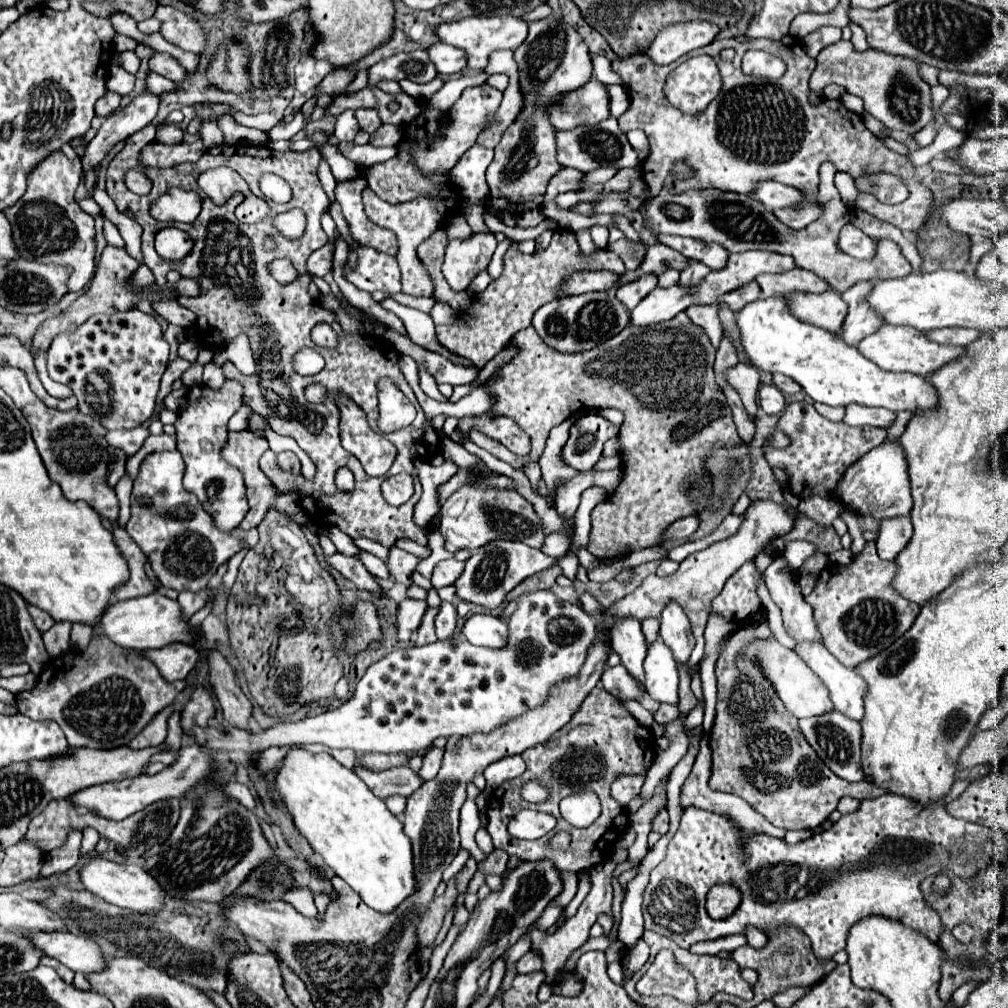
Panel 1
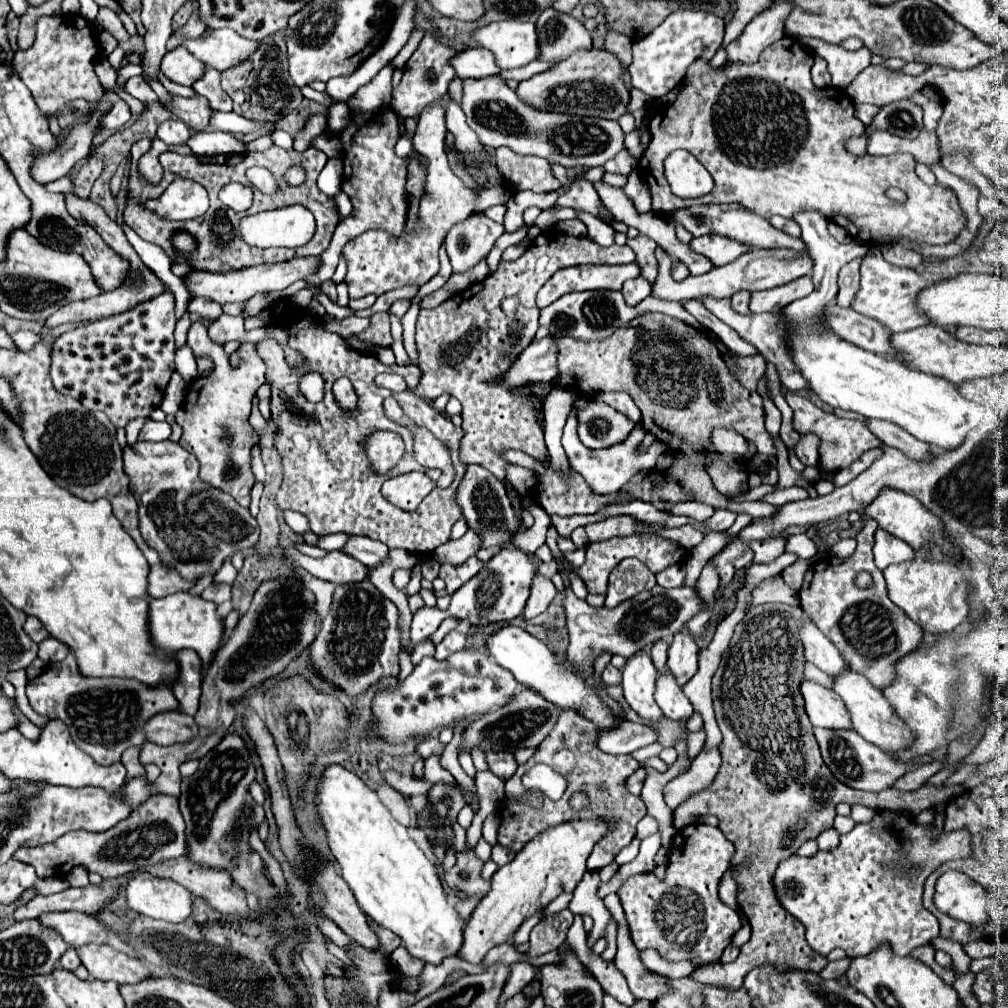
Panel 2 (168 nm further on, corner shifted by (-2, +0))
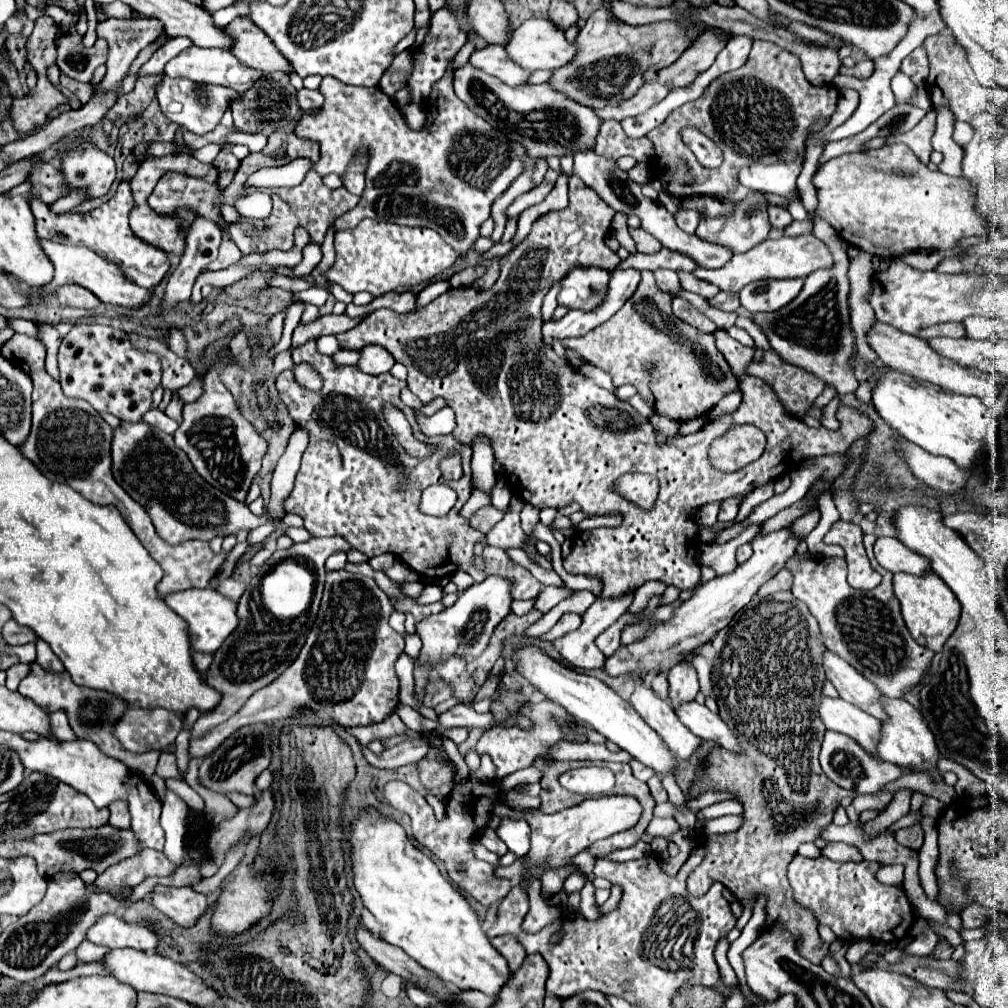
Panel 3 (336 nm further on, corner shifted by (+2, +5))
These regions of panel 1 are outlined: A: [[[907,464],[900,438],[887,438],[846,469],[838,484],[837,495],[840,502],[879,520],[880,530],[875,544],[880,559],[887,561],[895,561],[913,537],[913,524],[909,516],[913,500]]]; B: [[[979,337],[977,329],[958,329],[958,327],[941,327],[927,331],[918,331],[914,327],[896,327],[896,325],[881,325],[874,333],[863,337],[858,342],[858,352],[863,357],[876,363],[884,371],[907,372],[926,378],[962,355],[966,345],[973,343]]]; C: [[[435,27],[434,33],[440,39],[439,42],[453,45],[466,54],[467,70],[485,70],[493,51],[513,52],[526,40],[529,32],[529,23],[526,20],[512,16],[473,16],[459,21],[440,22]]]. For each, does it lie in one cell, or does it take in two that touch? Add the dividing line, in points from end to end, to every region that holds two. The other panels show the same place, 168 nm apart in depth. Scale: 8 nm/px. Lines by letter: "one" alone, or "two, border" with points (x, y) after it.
A: two, border (908, 516), (906, 514), (898, 514), (879, 521)
B: two, border (923, 331), (923, 334), (930, 340), (964, 348)
C: one

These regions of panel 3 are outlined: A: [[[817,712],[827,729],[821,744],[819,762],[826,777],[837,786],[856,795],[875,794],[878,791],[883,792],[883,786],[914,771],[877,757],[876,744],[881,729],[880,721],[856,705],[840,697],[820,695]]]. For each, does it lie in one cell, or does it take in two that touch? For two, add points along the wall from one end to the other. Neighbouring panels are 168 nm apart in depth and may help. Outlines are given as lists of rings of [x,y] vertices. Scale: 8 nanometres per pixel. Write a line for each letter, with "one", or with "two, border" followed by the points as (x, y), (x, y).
A: two, border (827, 730), (840, 731), (848, 735), (876, 757)

